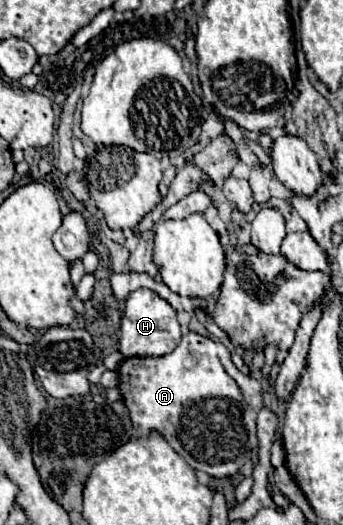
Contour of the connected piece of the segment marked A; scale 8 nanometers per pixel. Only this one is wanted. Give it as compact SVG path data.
M183 335L175 351L163 357L129 357L119 365L119 389L123 403L129 411L129 419L135 431L145 437L149 431L159 431L165 441L195 469L205 471L211 477L235 475L241 465L251 457L251 449L257 445L255 417L257 411L249 409L239 385L225 373L219 359L219 343L197 335Z

